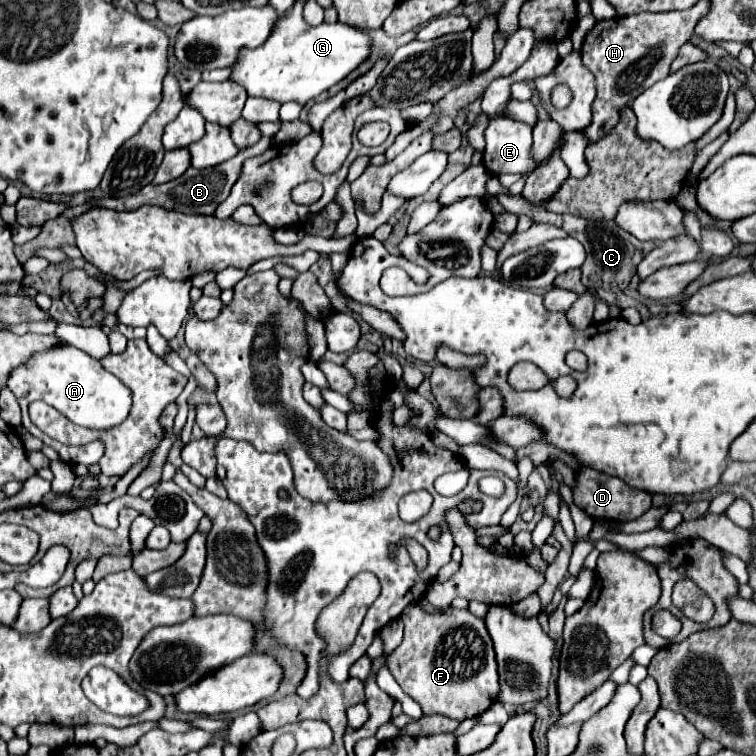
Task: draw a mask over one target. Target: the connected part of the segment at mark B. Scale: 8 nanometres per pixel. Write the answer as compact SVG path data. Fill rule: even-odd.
M263 136L255 146L241 150L237 156L233 156L231 160L215 166L215 168L205 168L205 170L197 170L197 168L189 168L181 178L171 180L167 184L161 186L153 186L147 184L145 188L141 188L135 196L125 196L125 198L105 198L105 200L93 200L91 204L97 206L105 206L105 208L115 208L119 212L123 210L135 210L139 206L145 204L155 204L155 206L163 206L163 208L171 208L171 210L181 210L181 212L189 212L189 214L213 214L215 208L229 196L233 182L237 182L237 174L241 172L243 160L261 154L263 150L267 150L273 144L273 138Z

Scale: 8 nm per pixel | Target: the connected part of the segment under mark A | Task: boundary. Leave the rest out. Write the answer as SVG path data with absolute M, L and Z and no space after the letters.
M59 346L57 350L47 350L41 354L35 354L25 366L13 370L9 378L9 390L17 396L21 410L23 410L23 426L37 438L41 438L47 446L55 448L71 466L77 464L95 464L105 454L103 442L89 442L85 446L65 446L47 434L43 434L27 414L27 408L35 400L43 400L57 408L65 418L69 418L73 424L87 426L93 430L107 430L113 426L119 426L131 412L131 390L125 388L115 374L107 372L97 360L93 360L89 354L75 346Z

